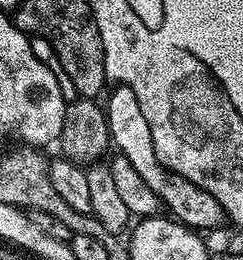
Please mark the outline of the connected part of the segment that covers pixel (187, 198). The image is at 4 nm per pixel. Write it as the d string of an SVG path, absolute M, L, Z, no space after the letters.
M115 85L110 88L110 91L106 96L108 99L107 103L105 102L105 110L111 143L113 147L116 147L114 150L123 155L125 161L129 161L129 165L133 165L133 170L145 180L145 185L149 185L149 189L153 193L157 193L160 204L166 210L167 207L171 210L168 211L170 218L200 233L208 233L207 231L225 223L223 206L217 201L217 197L213 197L213 193L193 185L193 181L189 181L178 175L177 172L170 171L165 165L161 165L161 161L157 157L157 149L153 149L153 137L149 134L149 125L141 113L141 104L137 102L137 96L134 95L133 89Z

